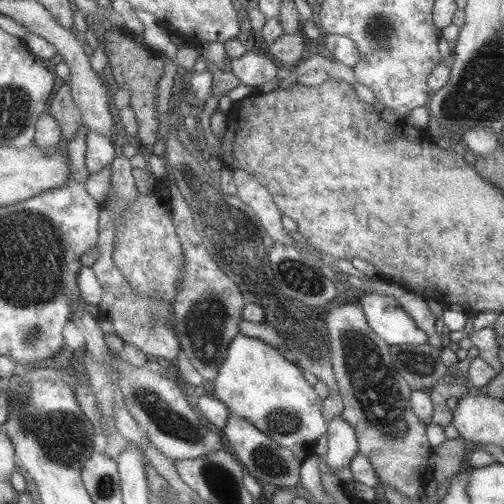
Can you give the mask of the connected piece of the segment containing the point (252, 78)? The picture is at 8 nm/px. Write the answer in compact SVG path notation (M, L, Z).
M247 51L240 58L231 60L231 73L245 86L261 86L275 78L280 67L268 54Z

